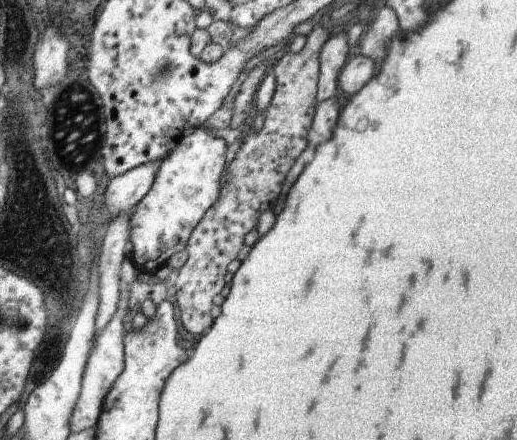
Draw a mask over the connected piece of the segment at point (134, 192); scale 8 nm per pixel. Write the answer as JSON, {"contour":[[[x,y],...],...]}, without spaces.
{"contour":[[[164,159],[155,163],[136,167],[110,179],[107,185],[107,210],[109,219],[117,217],[119,213],[130,215],[132,209],[143,199],[143,196],[151,189],[157,169],[161,167]]]}

